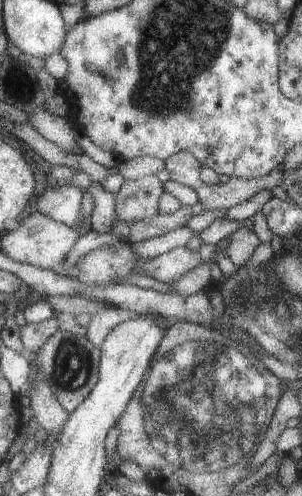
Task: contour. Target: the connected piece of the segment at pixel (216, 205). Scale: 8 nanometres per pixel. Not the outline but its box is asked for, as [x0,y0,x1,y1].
[198,165,285,211]

